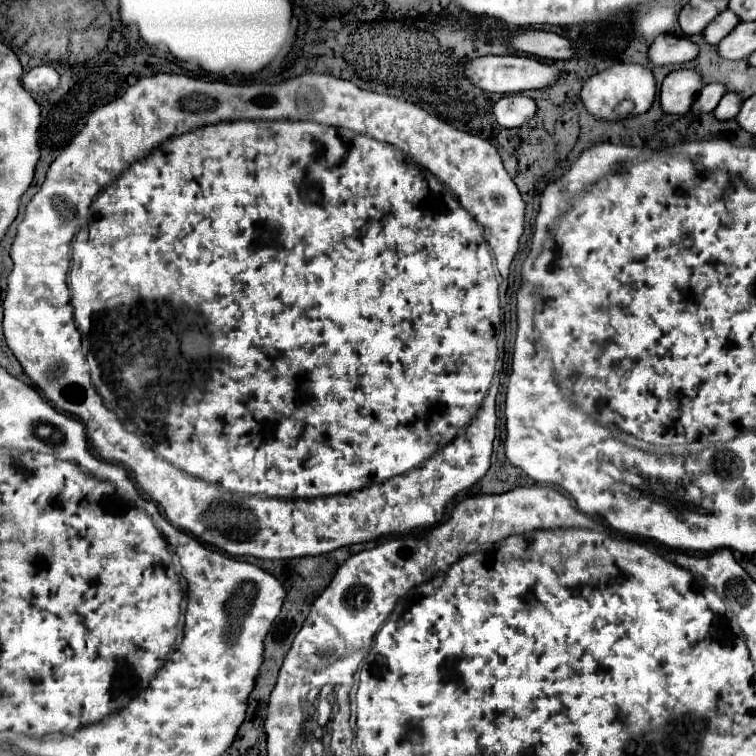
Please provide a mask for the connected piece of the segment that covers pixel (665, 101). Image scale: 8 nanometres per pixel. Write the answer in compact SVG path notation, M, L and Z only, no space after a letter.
M694 69L670 71L660 89L660 103L666 113L688 113L704 87L702 77Z

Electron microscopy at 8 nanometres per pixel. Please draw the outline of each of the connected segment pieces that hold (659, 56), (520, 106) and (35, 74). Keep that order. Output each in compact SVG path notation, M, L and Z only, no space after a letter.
M658 35L650 45L648 57L654 65L676 65L688 63L698 57L698 45L688 37L676 35Z
M514 93L514 95L504 95L494 105L494 117L502 127L522 127L536 115L536 109L538 107L534 99Z
M40 65L30 69L24 75L22 83L32 93L50 93L50 91L54 91L58 87L58 79L60 79L60 75L56 73L54 67Z

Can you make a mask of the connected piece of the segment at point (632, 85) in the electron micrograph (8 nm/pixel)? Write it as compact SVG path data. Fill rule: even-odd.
M626 63L612 65L610 69L592 75L584 83L582 93L580 93L582 103L588 109L588 113L592 113L594 117L604 119L604 121L618 121L626 115L646 113L654 101L654 95L656 95L656 81L654 81L652 71L648 67L642 67L642 65L626 65ZM626 99L632 101L632 109L620 107L620 103Z

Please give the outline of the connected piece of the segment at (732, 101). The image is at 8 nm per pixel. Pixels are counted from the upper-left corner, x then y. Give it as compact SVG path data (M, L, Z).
M726 93L718 107L714 109L714 117L720 119L720 121L726 121L726 119L734 119L736 113L740 111L740 105L742 105L742 97L738 93Z

